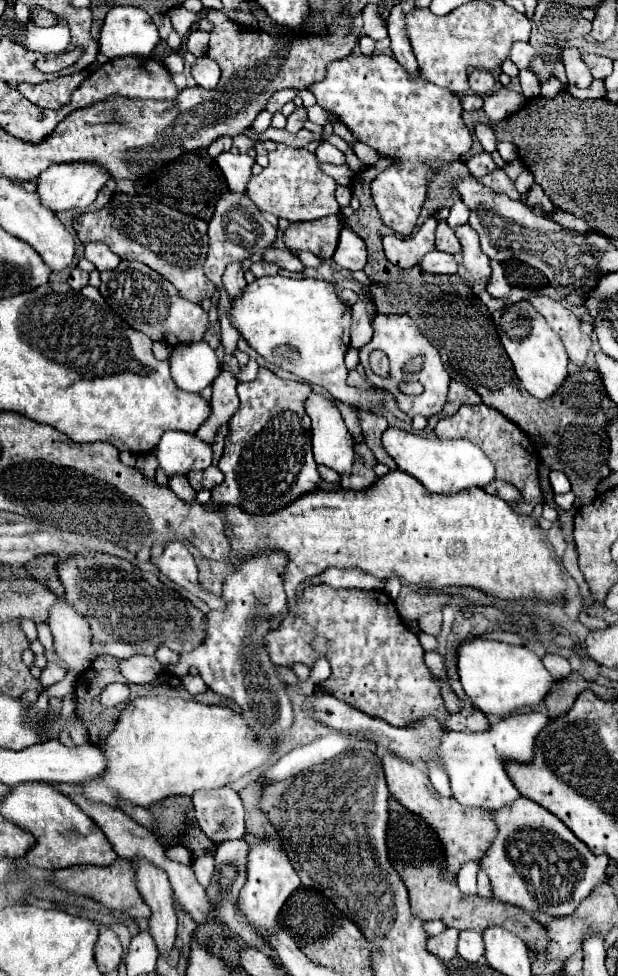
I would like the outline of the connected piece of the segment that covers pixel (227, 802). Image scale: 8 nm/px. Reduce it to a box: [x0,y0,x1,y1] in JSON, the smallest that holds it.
[192,788,244,844]

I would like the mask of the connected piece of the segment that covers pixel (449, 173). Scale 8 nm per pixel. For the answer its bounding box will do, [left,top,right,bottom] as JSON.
[414,162,470,231]

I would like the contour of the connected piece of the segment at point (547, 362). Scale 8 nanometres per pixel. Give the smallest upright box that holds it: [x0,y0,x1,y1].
[494,300,568,400]

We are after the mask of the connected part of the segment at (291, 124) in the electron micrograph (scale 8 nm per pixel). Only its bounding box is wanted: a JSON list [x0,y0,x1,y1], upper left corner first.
[286,106,306,134]

